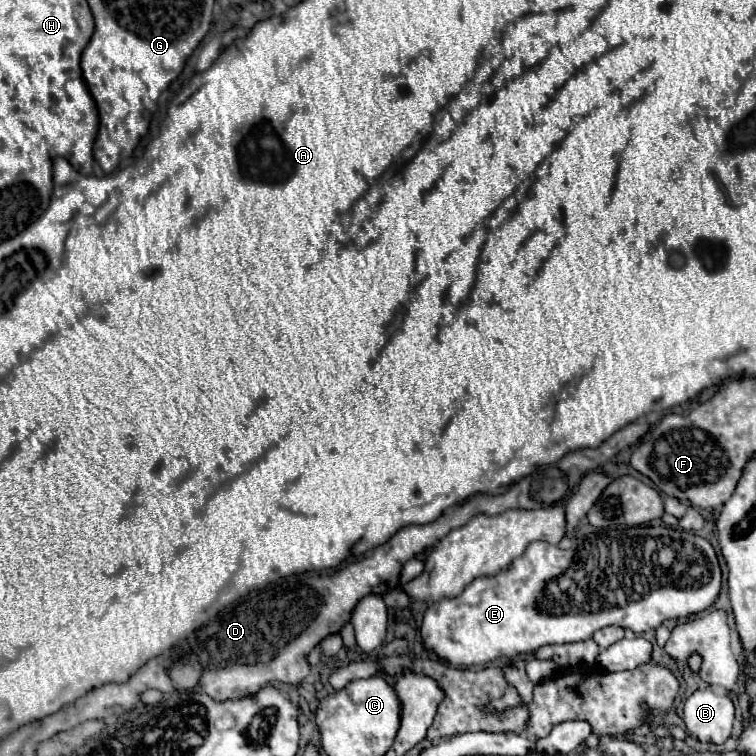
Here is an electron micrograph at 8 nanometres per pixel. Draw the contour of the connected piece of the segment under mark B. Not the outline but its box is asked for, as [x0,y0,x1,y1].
[683,687,735,745]

